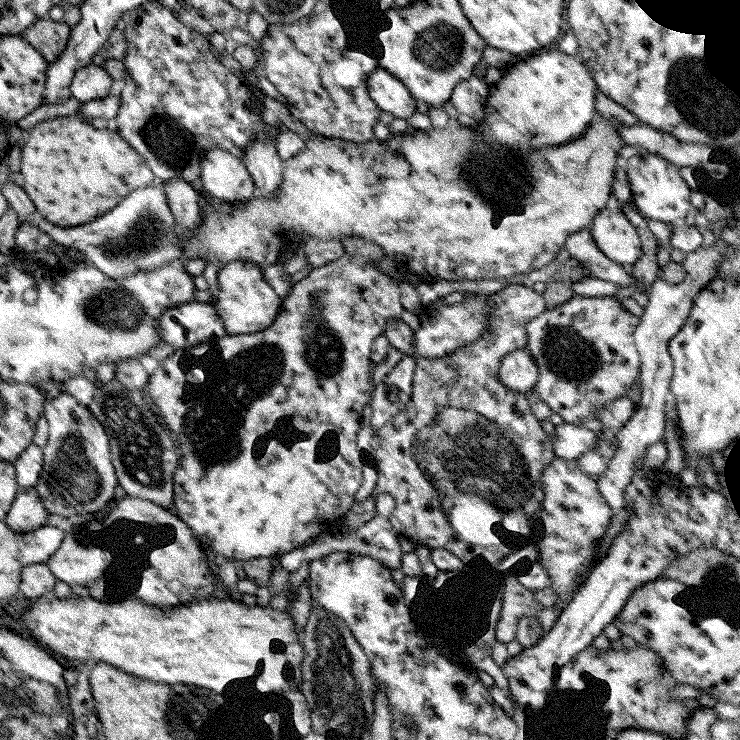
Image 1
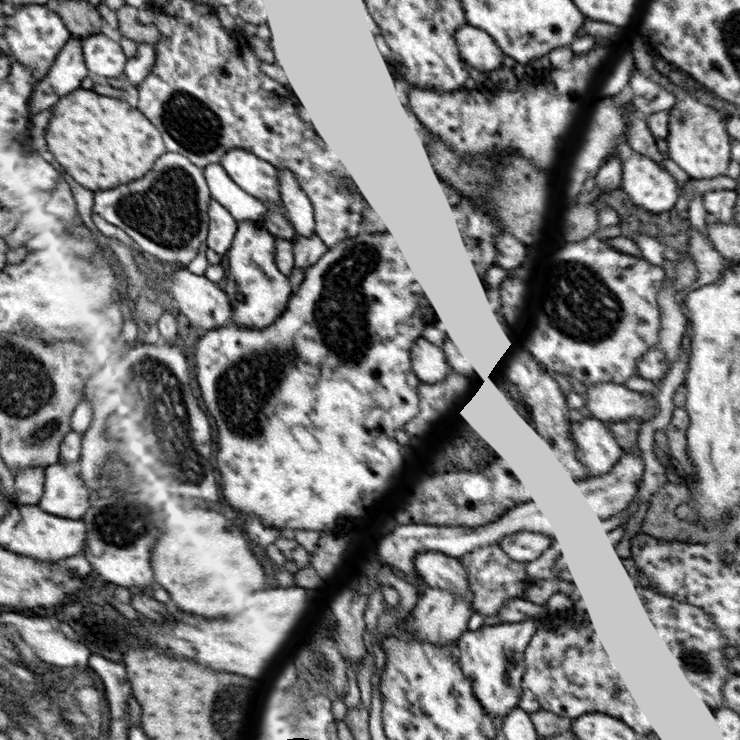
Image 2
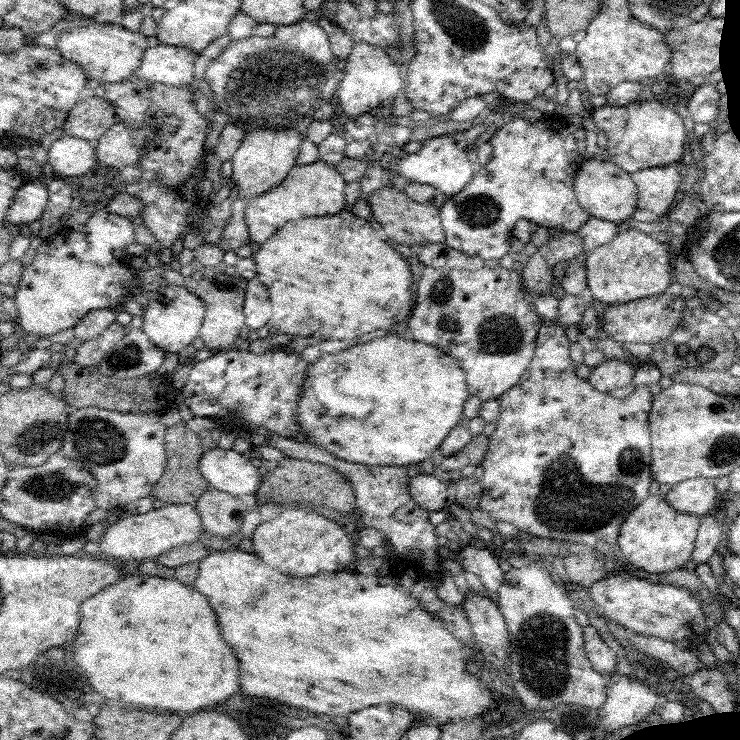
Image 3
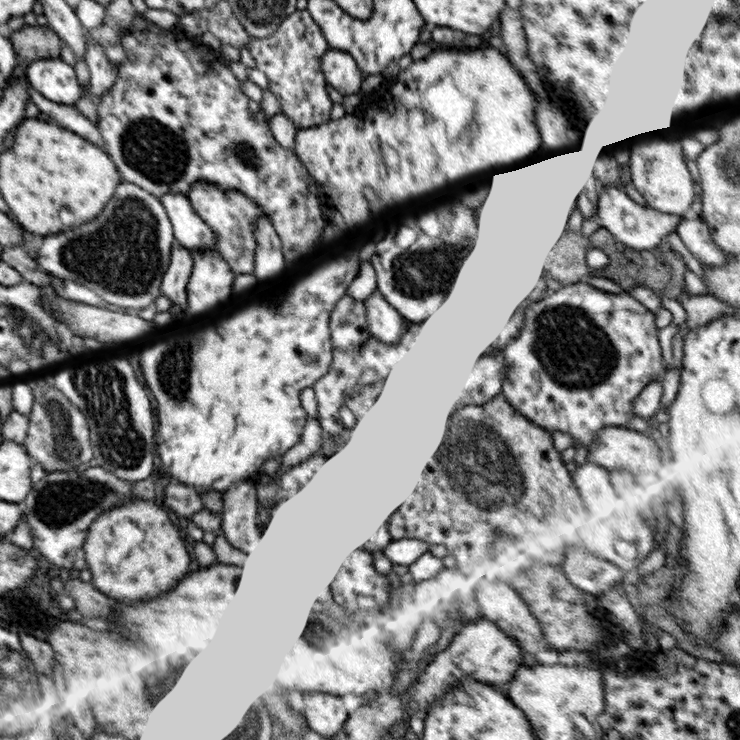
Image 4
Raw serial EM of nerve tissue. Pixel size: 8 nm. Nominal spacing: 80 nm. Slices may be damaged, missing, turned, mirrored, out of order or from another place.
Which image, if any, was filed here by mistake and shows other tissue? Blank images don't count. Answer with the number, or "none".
3

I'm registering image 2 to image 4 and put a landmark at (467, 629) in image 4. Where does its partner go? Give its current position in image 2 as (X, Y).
(416, 598)

